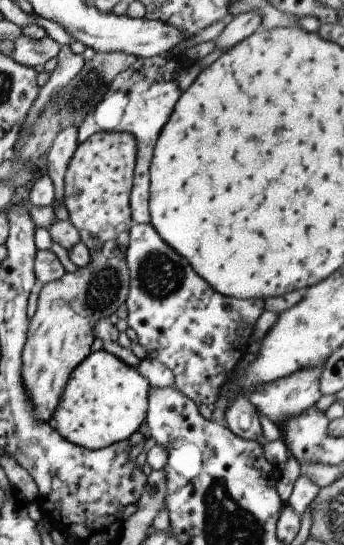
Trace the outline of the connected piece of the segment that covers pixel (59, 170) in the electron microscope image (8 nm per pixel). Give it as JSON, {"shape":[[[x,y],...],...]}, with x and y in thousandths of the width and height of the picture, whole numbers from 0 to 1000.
{"shape":[[[198,233],[192,239],[183,239],[157,259],[157,264],[148,268],[148,273],[142,275],[142,281],[134,286],[131,292],[131,308],[134,308],[134,319],[145,321],[145,327],[157,332],[160,338],[160,354],[163,354],[163,374],[157,374],[157,382],[169,372],[177,372],[189,367],[189,323],[195,321],[203,295],[215,290],[215,284],[221,283],[221,277],[227,275],[227,270],[235,266],[235,257],[230,255],[230,235],[227,233]]]}

